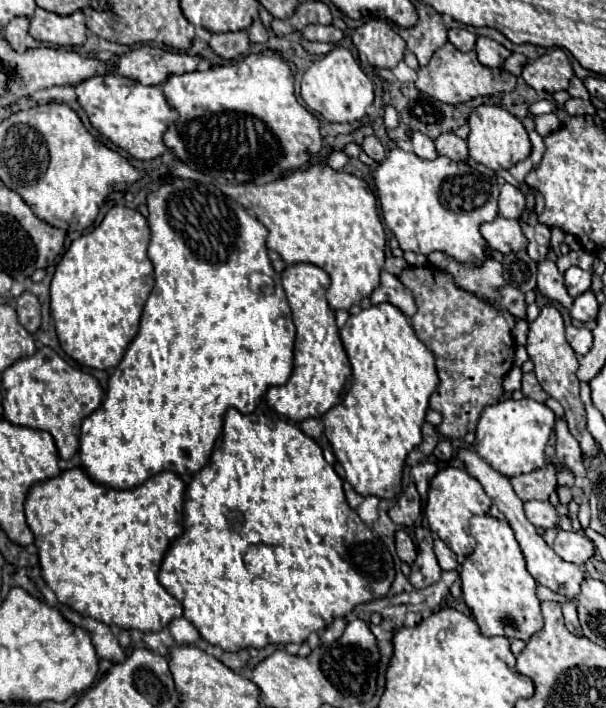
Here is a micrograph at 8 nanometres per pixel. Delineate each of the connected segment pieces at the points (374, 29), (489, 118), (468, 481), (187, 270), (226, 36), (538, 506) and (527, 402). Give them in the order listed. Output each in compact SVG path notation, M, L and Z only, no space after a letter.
M382 19L368 21L354 29L352 43L356 45L362 61L384 69L394 69L402 61L406 49L406 41Z
M496 105L476 107L470 113L468 125L470 125L470 135L468 135L470 157L476 163L482 163L492 171L510 169L516 161L524 161L530 155L532 145L530 145L530 139L528 139L528 133L526 133L524 125L514 115L504 111L502 107L496 107Z
M446 467L442 471L438 471L434 475L434 479L430 481L430 495L428 495L428 503L426 503L426 521L432 533L436 533L456 555L468 557L474 551L474 539L470 535L470 517L472 515L486 515L490 509L492 501L490 497L484 493L482 485L468 475L464 469L456 469L456 467Z
M176 179L174 185L162 185L154 195L148 195L148 225L152 231L148 257L154 265L154 279L156 285L144 305L140 331L136 339L130 343L126 355L122 357L120 365L116 367L114 375L108 381L108 393L100 409L96 409L92 415L88 415L82 421L80 429L80 467L86 471L86 475L100 485L112 487L112 489L134 489L140 487L144 481L148 481L152 475L160 471L174 471L178 477L182 475L194 475L198 473L206 463L214 449L214 443L222 431L222 419L228 407L238 409L242 415L250 415L268 387L284 385L292 373L292 347L294 347L294 323L290 315L290 307L286 301L286 293L282 289L280 277L274 273L270 261L268 261L268 249L266 249L266 235L268 231L256 217L252 217L242 205L238 205L234 199L226 197L220 189L214 185L204 185L198 181L188 179Z
M246 31L244 33L218 33L218 35L212 35L210 39L210 49L226 61L238 59L240 55L248 51L248 47L250 47L250 41L248 41Z
M526 501L524 503L524 513L534 527L552 529L552 527L558 525L556 507L552 507L548 501Z
M506 399L496 405L486 407L476 425L476 453L496 471L500 471L506 477L524 475L536 469L542 469L546 465L546 443L550 439L550 433L554 429L554 413L534 399Z

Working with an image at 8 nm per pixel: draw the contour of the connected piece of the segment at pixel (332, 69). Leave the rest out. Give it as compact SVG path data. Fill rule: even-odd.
M336 47L320 61L312 63L312 67L304 73L300 95L308 109L320 113L324 119L332 123L346 123L364 117L366 107L374 101L374 83L364 75L350 49Z

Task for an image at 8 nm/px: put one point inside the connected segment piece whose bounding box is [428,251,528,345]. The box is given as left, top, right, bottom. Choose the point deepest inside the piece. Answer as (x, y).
(484, 279)

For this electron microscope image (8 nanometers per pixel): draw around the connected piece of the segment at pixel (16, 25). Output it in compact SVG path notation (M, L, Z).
M16 17L12 19L6 29L4 29L4 39L16 49L18 53L26 51L26 37L28 37L28 25L30 21L26 17Z

